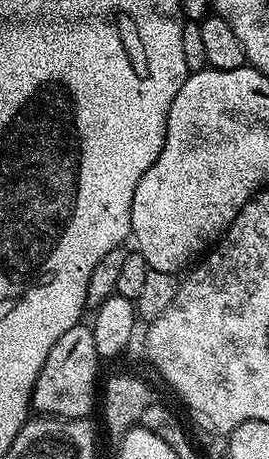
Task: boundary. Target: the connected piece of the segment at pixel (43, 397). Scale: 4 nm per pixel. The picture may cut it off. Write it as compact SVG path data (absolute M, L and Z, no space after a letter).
M79 324L68 328L48 352L40 376L36 376L34 391L30 393L30 405L39 415L52 418L86 418L89 410L96 406L96 395L100 390L98 382L100 359L96 352L96 340L92 340L90 326Z

